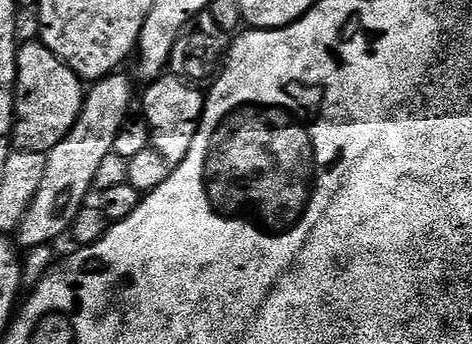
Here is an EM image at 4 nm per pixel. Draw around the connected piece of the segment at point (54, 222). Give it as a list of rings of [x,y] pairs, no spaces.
[[[111,74],[103,80],[93,81],[89,85],[82,101],[82,109],[68,134],[51,152],[46,153],[46,169],[44,170],[44,179],[40,182],[40,190],[36,190],[36,198],[32,206],[28,206],[28,214],[20,222],[16,233],[16,244],[19,249],[29,250],[34,247],[44,246],[45,244],[53,245],[54,240],[58,240],[62,235],[69,233],[76,222],[76,214],[87,207],[90,191],[96,188],[102,175],[104,158],[113,152],[116,134],[120,134],[120,126],[131,115],[132,109],[136,104],[136,92],[134,96],[134,84],[128,77],[123,74]]]

